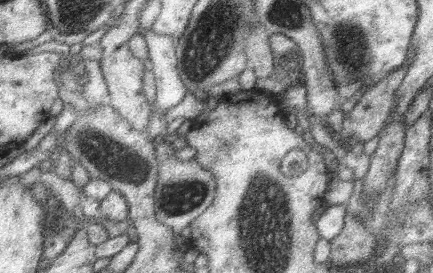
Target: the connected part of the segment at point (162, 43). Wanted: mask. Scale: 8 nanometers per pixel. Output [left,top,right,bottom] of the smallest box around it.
[138,25,190,141]

